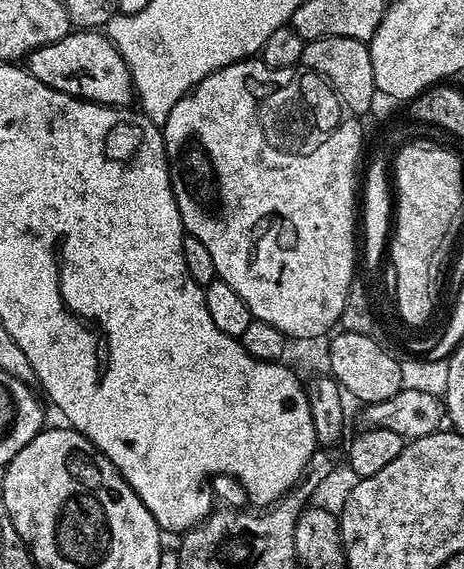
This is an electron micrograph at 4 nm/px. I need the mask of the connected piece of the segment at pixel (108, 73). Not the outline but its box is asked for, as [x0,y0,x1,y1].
[26,31,134,107]

